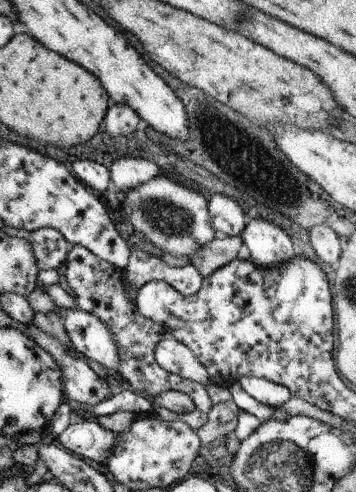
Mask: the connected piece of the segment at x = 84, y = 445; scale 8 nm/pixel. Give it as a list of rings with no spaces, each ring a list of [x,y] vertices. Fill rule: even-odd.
[[[87,416],[68,424],[53,440],[77,457],[105,464],[118,441],[118,436],[119,434],[103,428],[94,418]]]

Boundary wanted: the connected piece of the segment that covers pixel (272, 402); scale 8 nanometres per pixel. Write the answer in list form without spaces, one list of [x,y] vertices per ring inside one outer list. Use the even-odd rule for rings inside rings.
[[[261,377],[243,378],[238,380],[238,384],[251,398],[274,409],[285,404],[291,397],[291,393],[283,385]]]

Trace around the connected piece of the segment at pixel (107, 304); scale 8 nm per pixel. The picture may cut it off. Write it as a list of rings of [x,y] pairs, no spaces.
[[[72,245],[67,251],[63,263],[65,265],[63,276],[65,276],[69,290],[73,292],[74,308],[98,318],[110,332],[110,338],[114,342],[118,358],[115,371],[119,379],[145,397],[153,397],[167,391],[181,391],[190,396],[196,408],[205,412],[206,415],[212,405],[205,393],[204,386],[165,372],[155,362],[154,348],[157,342],[166,335],[165,330],[151,320],[143,318],[124,291],[124,288],[127,287],[128,291],[136,292],[146,282],[163,281],[172,285],[182,295],[192,295],[199,290],[202,281],[201,273],[196,270],[195,266],[188,262],[183,267],[169,267],[158,257],[131,249],[125,268],[120,269],[97,258],[81,245]]]

